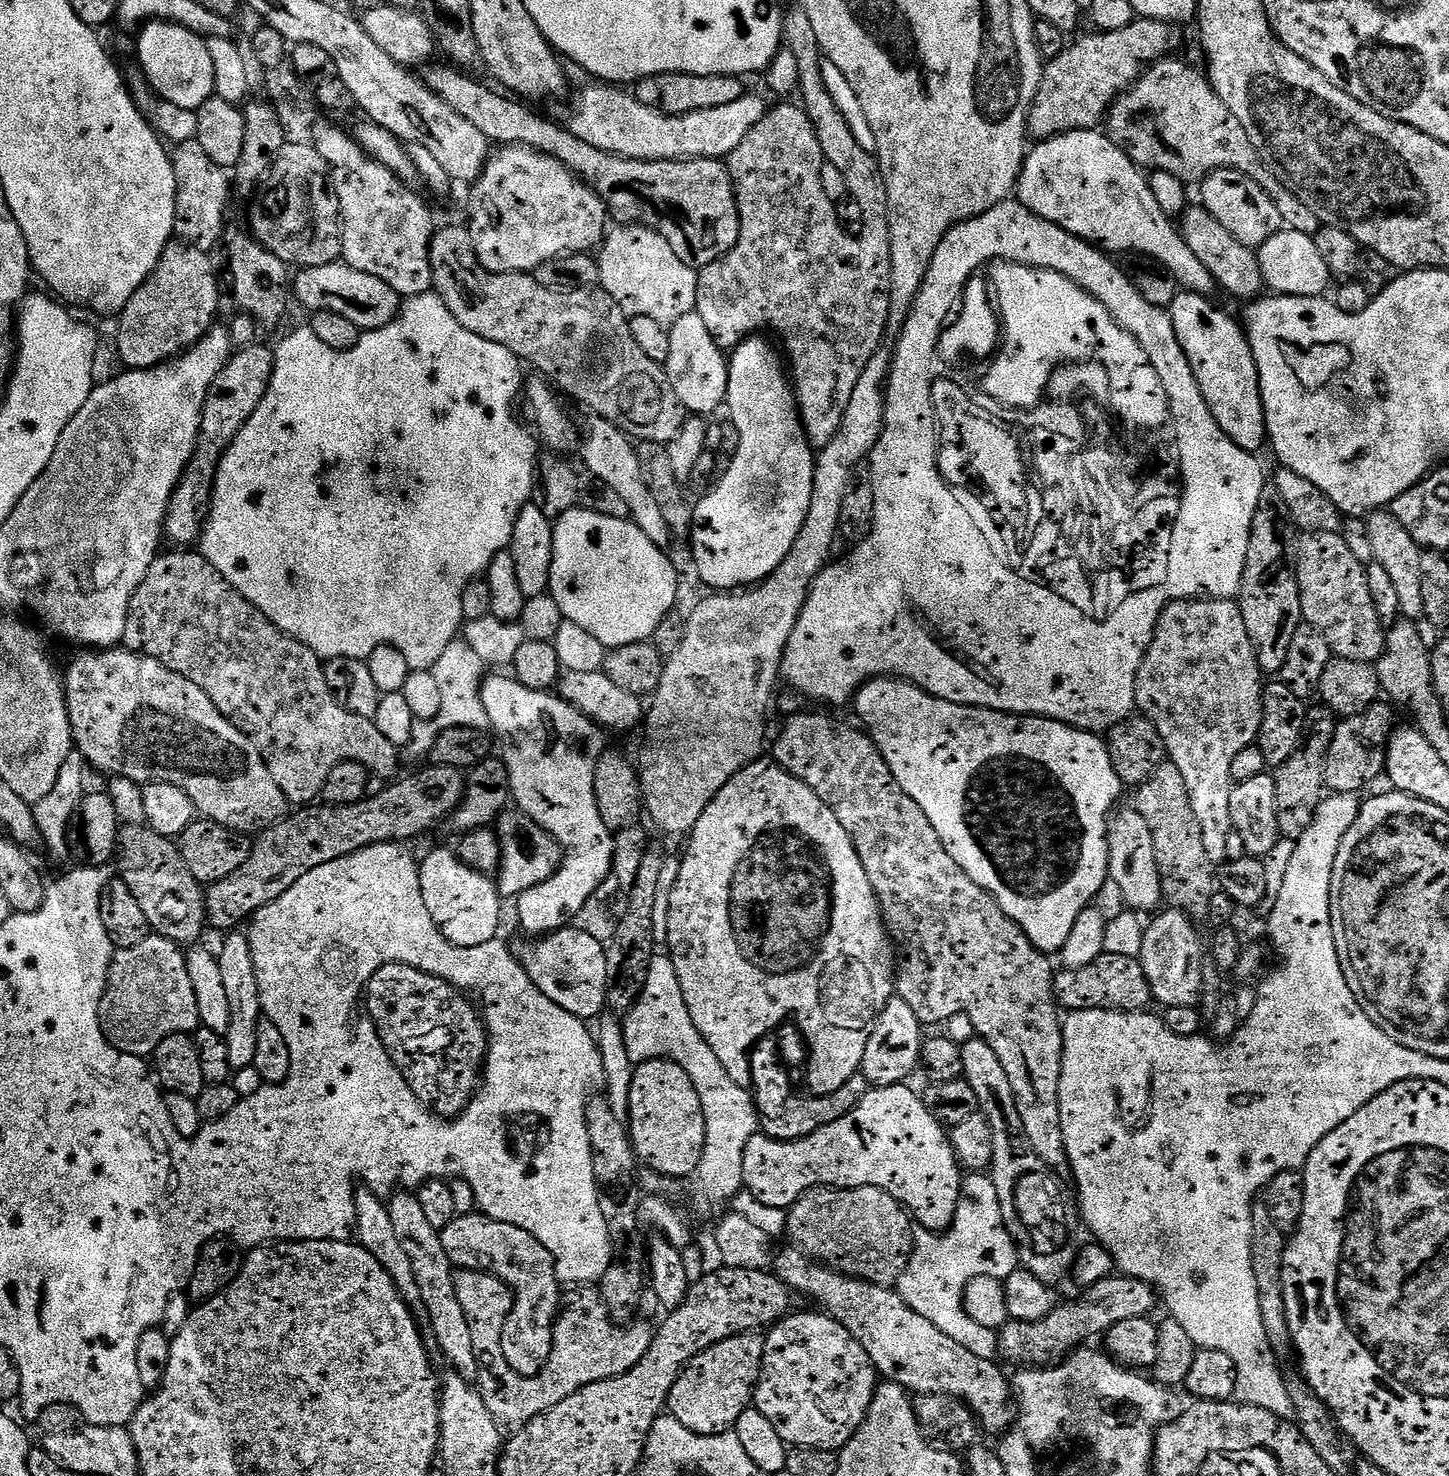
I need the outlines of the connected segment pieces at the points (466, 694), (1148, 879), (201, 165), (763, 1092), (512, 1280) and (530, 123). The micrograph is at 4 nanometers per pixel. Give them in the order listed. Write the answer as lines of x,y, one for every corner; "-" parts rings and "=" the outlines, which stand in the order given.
462,638
454,639
449,646
446,646
445,653
438,658
438,662
430,670
441,690
441,709
433,717
415,717
412,739
408,745
409,751
412,750
416,756
431,753
436,735
454,726
466,726
480,731
487,731
491,727
489,714
481,696
481,686
487,670
488,665
=
1134,806
1124,807
1117,807
1108,818
1108,874
1129,909
1140,914
1152,914
1164,900
1154,834
1150,834
1150,826
1140,811
=
196,139
175,145
171,153
172,169
176,174
176,230
175,235
185,244
193,244
207,253
221,243
226,227
224,215
228,199
234,196
234,184
226,173
225,165
216,164
202,150
=
772,1034
765,1036
752,1049
750,1091
752,1099
756,1102
756,1112
760,1115
760,1132
763,1135
775,1140
801,1140
814,1134
814,1130
822,1130
822,1126
830,1126
830,1122
838,1122
838,1118
846,1118
846,1114
850,1114
850,1110
854,1110
858,1102
866,1098
870,1085
863,1074
852,1076
850,1082
834,1090
834,1094
799,1096
792,1089
788,1068
780,1057
780,1044
774,1037
=
473,1214
457,1216
450,1222
450,1226
440,1229
440,1237
442,1246
446,1249
446,1258
450,1258
456,1268
488,1272
512,1289
515,1296
514,1312
517,1317
527,1314
528,1300
536,1304
540,1312
546,1311
548,1304
561,1303
562,1285
560,1277
556,1274
556,1263
550,1250
546,1250
546,1246
542,1246
542,1242
538,1242
534,1234
518,1226
510,1226
510,1222
498,1222
483,1214
=
433,63
432,72
423,73
424,83
431,92
438,94
438,98
442,98
442,102
458,110
466,122
474,122
474,126
486,134
489,142
496,146
521,144
523,148
537,148
539,152
558,158
599,194
613,221
645,224
653,228
662,234
662,238
666,238
666,242
670,242
674,254
678,254
686,266
697,270
710,266
738,242
740,215
736,191
723,159
631,160
598,150
598,146
582,142
582,138
575,136
563,123
555,124
531,112
527,103
495,87
487,88
474,77
467,76
464,73
467,71
443,63

